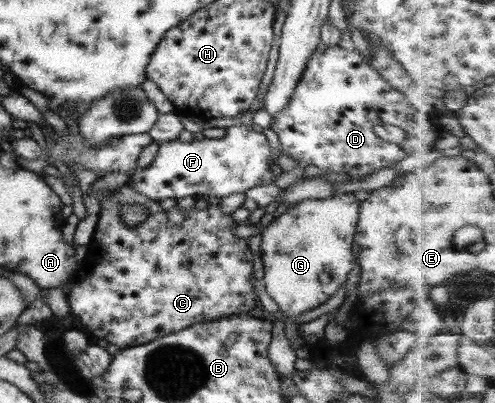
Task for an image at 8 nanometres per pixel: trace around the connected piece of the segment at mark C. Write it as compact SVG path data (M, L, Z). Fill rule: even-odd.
M128 186L110 192L103 200L99 220L95 224L91 240L87 244L87 255L65 286L69 314L77 316L79 322L95 338L103 338L120 349L145 344L160 336L182 331L192 324L217 320L235 313L251 314L249 310L258 305L257 295L249 278L253 278L252 255L248 239L237 238L232 229L237 226L231 214L224 215L218 204L206 209L179 209L171 207L162 211L159 202L149 200ZM120 204L140 204L146 210L147 218L137 226L125 226L119 220Z

